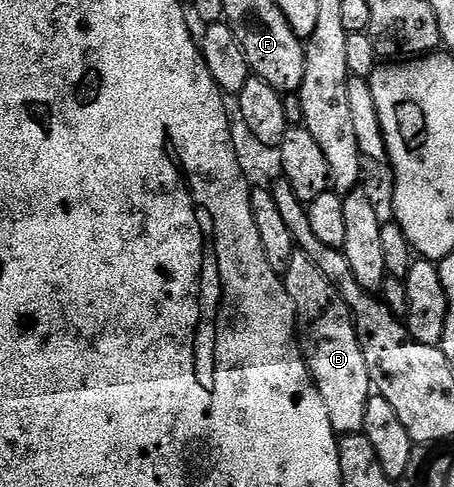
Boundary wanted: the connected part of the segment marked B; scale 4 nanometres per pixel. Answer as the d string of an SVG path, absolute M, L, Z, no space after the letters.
M295 253L285 275L285 285L289 296L295 301L299 348L317 392L321 392L321 400L325 400L329 424L333 424L339 436L360 433L365 424L365 408L373 396L373 387L361 344L357 340L351 309L308 254Z

